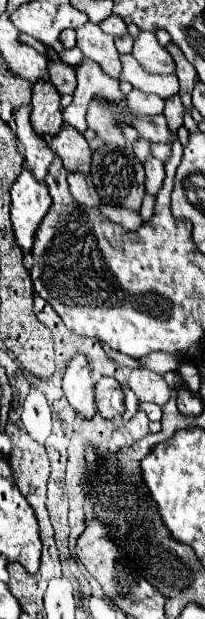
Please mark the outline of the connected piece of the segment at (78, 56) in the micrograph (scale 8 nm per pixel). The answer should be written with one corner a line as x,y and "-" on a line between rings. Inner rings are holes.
74,47
74,49
66,49
66,51
60,55
60,59
66,61
66,63
70,63
70,65
80,65
82,59
84,59
84,53
82,53
78,47

